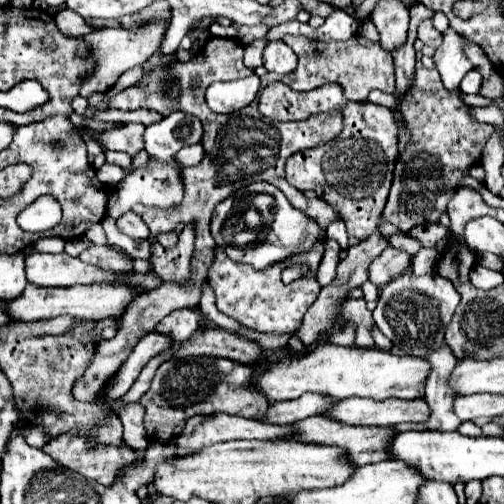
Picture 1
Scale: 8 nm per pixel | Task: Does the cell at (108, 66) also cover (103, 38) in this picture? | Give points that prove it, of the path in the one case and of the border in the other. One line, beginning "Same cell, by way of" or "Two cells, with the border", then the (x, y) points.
Same cell, by way of (108, 52)

